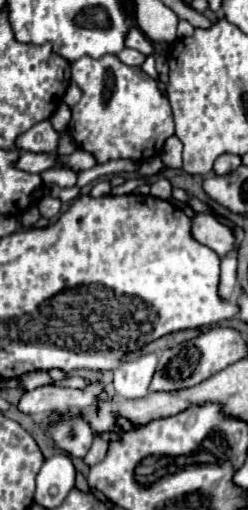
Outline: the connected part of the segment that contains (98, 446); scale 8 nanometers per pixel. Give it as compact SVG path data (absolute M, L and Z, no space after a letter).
M95 436L93 444L91 444L91 448L89 448L89 452L87 452L87 456L83 460L85 460L85 464L93 466L93 464L97 464L97 462L101 462L105 458L105 452L107 452L107 440Z

